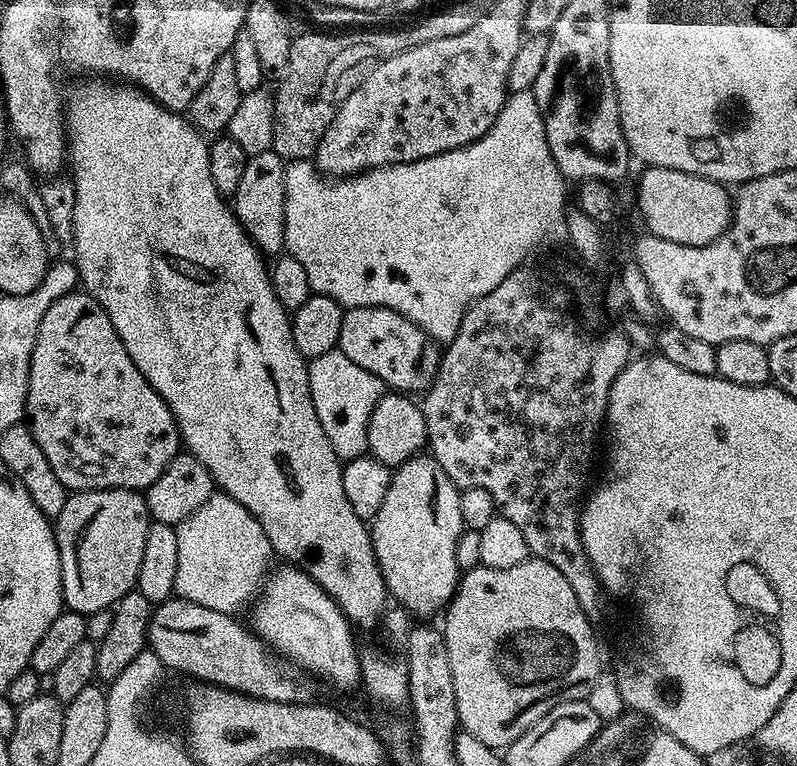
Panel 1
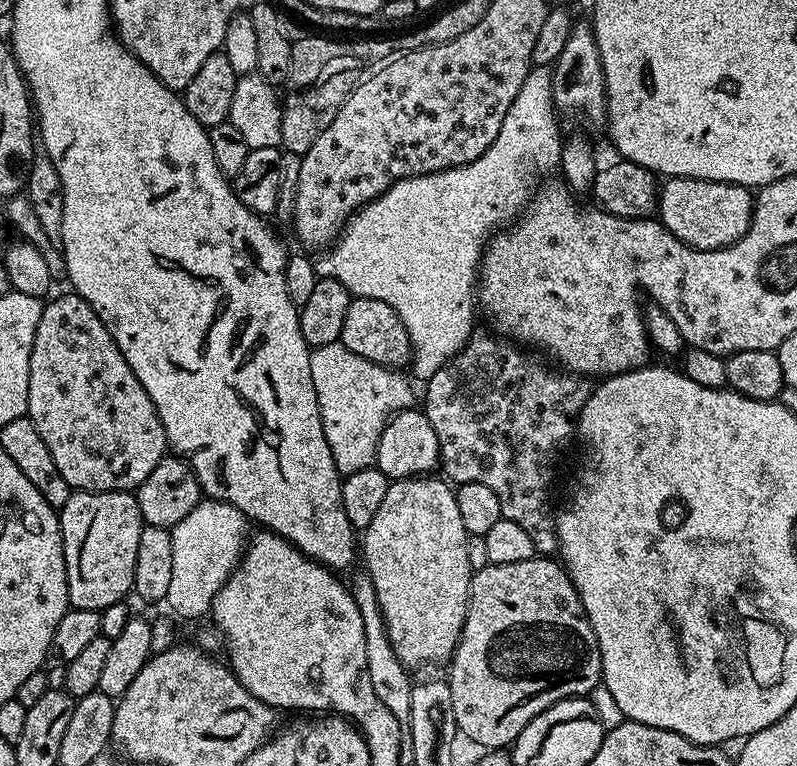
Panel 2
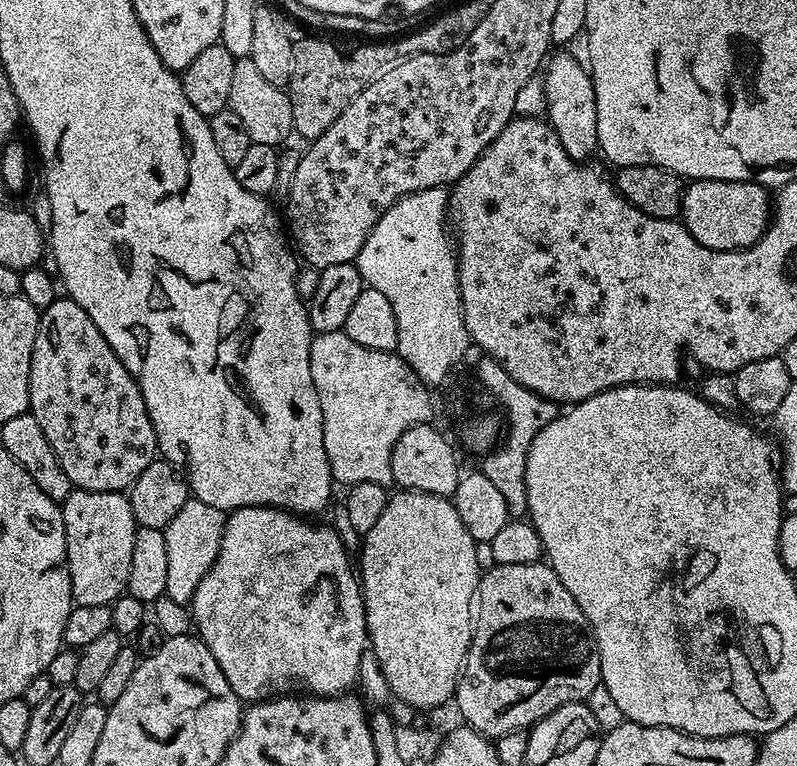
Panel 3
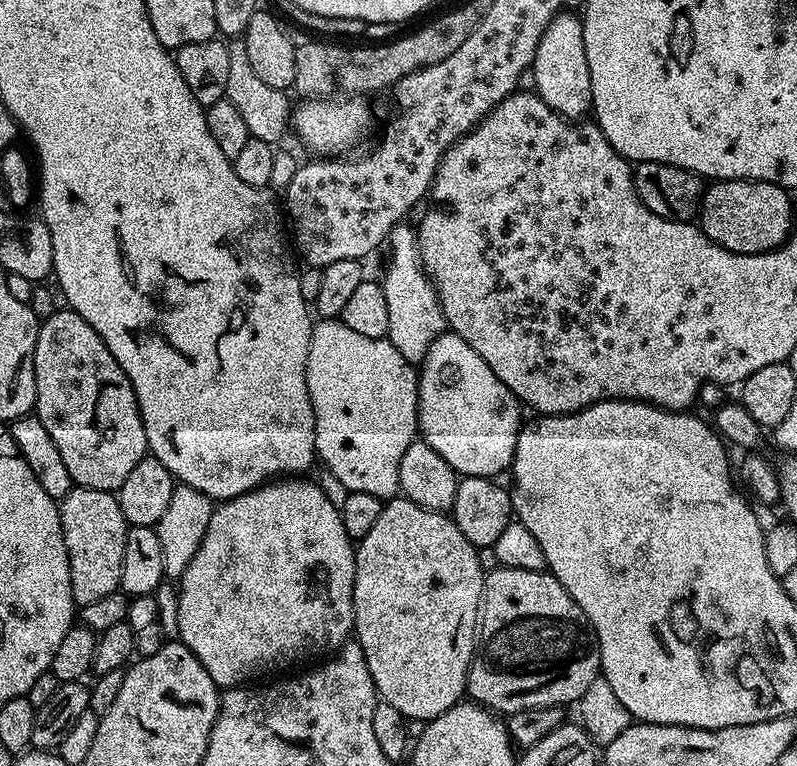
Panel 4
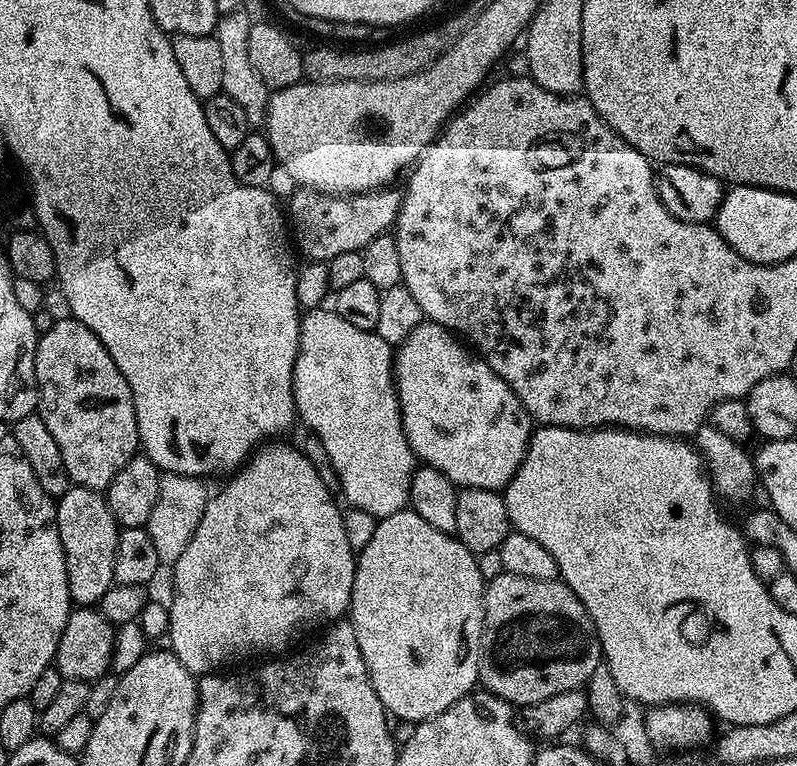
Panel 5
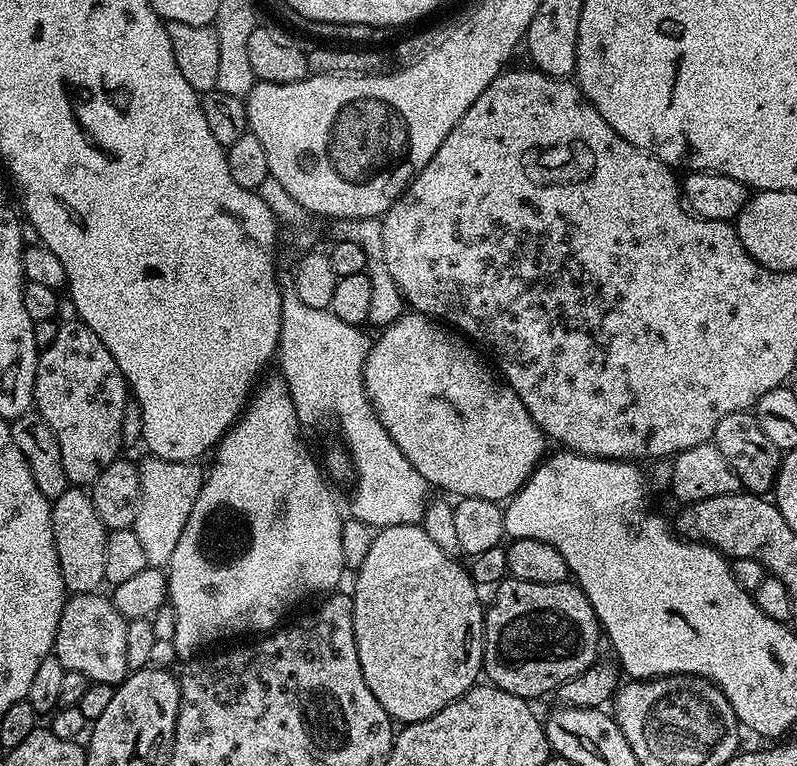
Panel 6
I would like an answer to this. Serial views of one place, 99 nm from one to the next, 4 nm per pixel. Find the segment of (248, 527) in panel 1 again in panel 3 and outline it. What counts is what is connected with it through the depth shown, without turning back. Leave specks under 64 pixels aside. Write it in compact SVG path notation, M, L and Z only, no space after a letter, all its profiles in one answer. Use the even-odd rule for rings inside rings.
M190 498L170 518L170 522L162 530L166 538L166 590L164 595L176 603L187 605L192 599L194 590L198 590L198 582L202 582L204 575L214 566L218 558L218 550L224 533L226 513L218 510L218 506L209 506L207 502Z

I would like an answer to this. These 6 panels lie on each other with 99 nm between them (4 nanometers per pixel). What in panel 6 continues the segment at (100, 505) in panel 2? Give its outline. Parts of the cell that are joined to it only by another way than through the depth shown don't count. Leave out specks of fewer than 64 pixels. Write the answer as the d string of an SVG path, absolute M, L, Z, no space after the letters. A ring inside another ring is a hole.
M70 486L59 496L51 501L52 525L54 526L54 546L58 550L58 566L62 570L62 582L69 593L95 592L105 583L106 574L106 542L109 529L104 527L102 518L98 518L98 510L94 510L91 495L83 487Z

